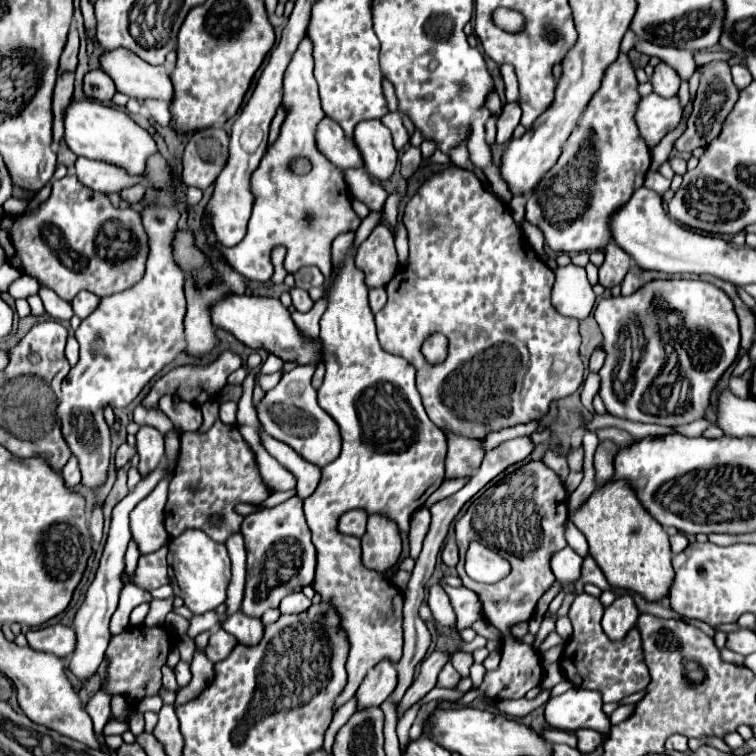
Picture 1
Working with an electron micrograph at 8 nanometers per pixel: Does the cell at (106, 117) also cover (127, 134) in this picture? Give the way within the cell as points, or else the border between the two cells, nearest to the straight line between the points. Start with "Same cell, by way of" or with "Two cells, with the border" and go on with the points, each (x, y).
Same cell, by way of (117, 124)

